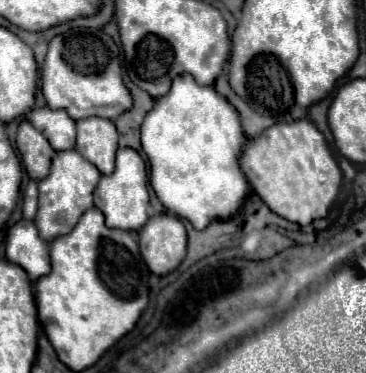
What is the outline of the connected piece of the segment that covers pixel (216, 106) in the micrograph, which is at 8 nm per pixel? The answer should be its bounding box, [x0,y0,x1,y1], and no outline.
[142,74,250,230]

